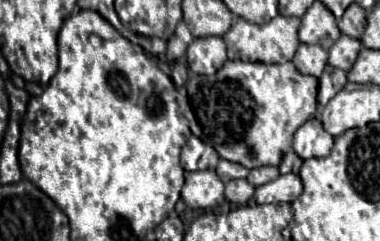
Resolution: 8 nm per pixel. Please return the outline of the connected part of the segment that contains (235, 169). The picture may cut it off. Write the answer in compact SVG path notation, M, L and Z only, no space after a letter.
M219 160L217 164L217 176L227 184L229 180L237 180L237 178L247 178L249 170L241 164L229 162L229 160Z

